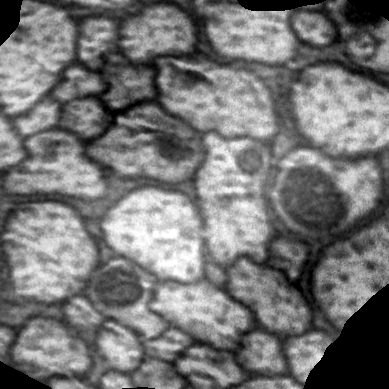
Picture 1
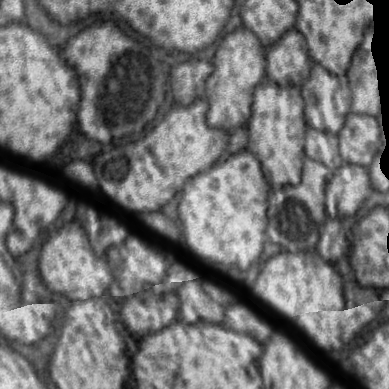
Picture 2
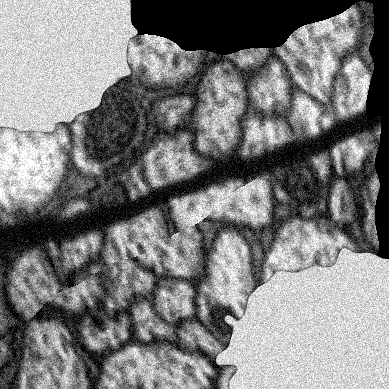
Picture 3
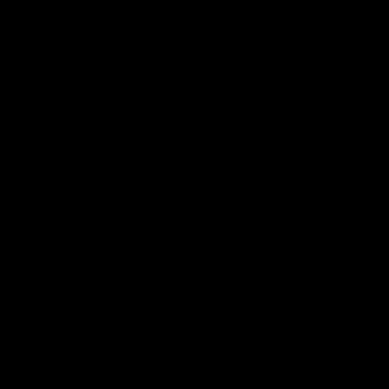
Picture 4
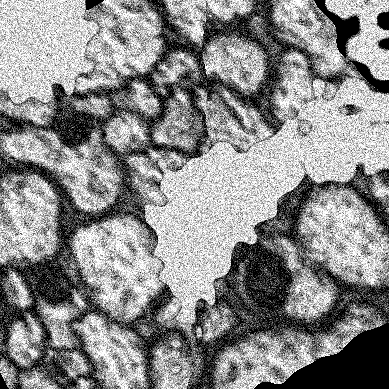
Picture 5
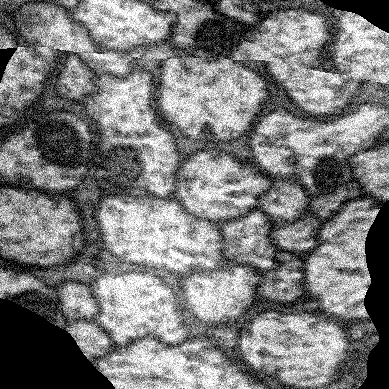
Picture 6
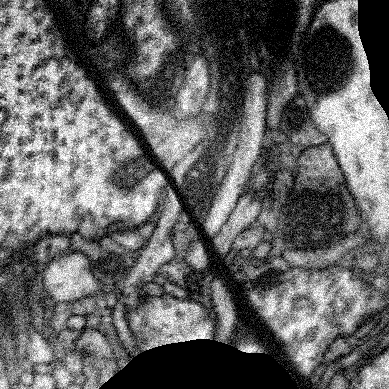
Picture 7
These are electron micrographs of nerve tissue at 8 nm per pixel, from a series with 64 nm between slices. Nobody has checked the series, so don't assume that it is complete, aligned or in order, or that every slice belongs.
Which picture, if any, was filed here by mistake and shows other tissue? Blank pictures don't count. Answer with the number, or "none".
7

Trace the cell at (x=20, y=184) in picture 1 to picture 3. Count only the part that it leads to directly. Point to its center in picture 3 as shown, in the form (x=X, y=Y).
(x=229, y=304)

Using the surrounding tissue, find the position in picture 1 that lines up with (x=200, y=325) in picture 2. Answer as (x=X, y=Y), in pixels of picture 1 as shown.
(x=59, y=76)

